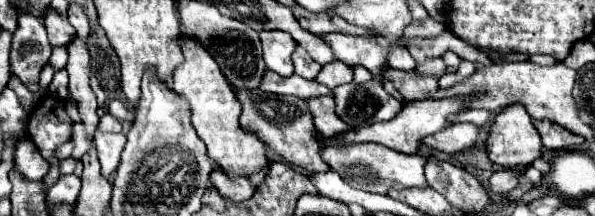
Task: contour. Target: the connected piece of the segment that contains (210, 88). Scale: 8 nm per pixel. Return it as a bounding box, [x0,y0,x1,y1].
[173,32,269,178]

